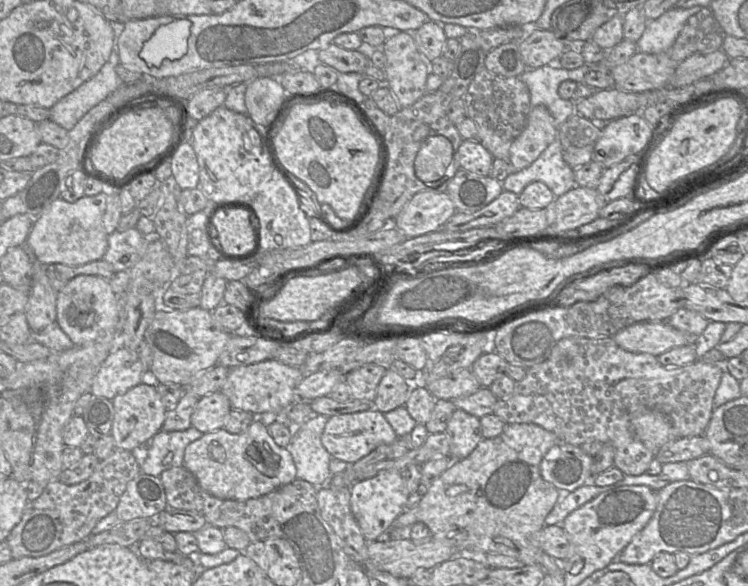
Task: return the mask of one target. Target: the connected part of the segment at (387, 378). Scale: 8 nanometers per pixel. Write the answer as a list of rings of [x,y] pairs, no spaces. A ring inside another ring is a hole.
[[[387,369],[378,385],[373,408],[385,414],[404,406],[412,387],[400,374]]]

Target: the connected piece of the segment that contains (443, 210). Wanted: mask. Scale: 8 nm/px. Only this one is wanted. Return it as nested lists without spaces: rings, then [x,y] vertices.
[[[419,192],[393,219],[393,225],[406,238],[414,238],[441,229],[455,213],[446,192]]]

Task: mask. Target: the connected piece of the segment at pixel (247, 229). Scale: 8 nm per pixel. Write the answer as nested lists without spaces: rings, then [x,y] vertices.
[[[244,209],[218,211],[212,231],[220,248],[229,255],[243,255],[252,247],[252,229]]]

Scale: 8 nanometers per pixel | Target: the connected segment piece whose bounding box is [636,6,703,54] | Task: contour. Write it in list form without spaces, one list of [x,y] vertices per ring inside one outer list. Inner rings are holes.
[[[701,6],[683,9],[673,7],[654,20],[649,20],[641,38],[636,42],[637,51],[658,54],[668,50],[676,41],[689,17],[702,10]]]

